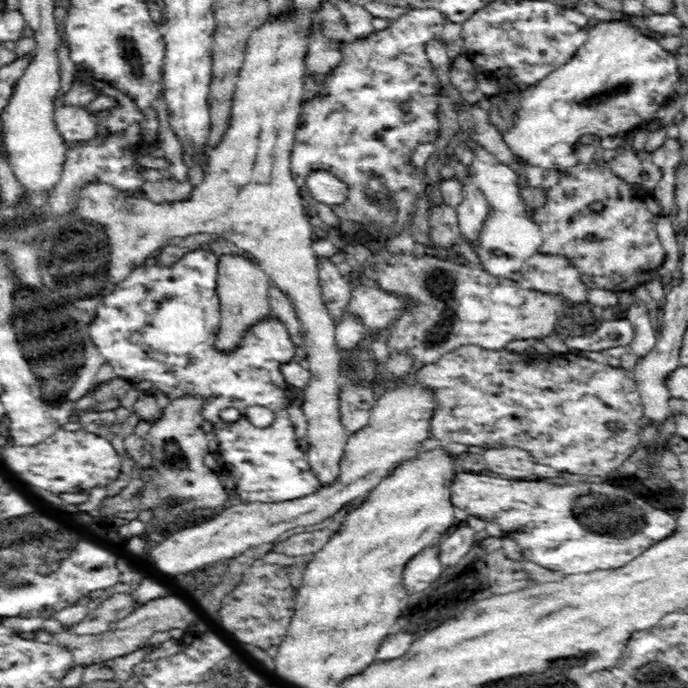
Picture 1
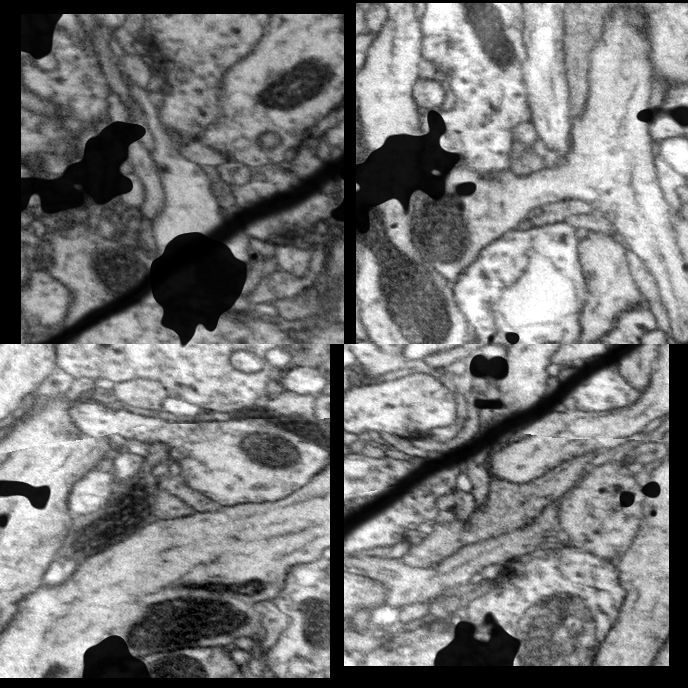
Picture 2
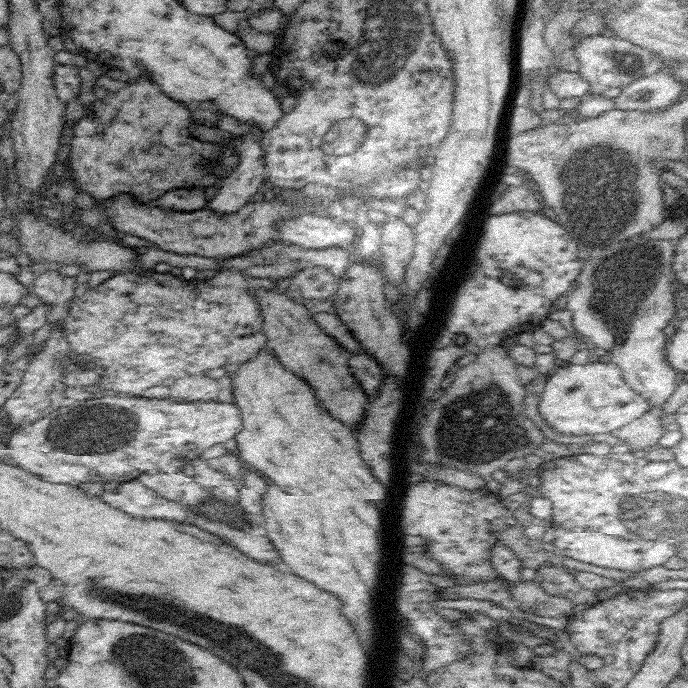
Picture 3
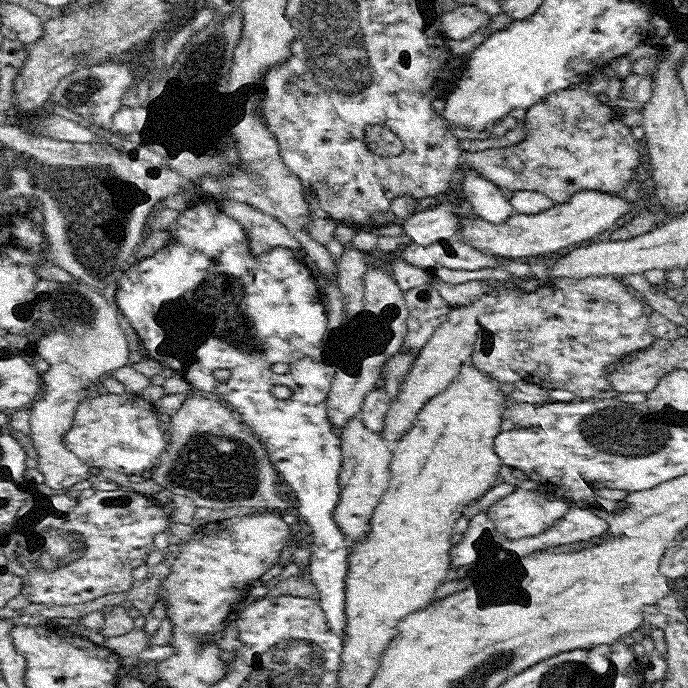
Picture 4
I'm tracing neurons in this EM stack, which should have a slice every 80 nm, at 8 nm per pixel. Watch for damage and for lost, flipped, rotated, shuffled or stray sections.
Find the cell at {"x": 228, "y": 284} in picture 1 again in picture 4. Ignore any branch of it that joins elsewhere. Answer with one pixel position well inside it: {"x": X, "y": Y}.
{"x": 265, "y": 233}

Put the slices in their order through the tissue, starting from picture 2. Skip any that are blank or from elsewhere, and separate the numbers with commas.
2, 1, 3, 4

